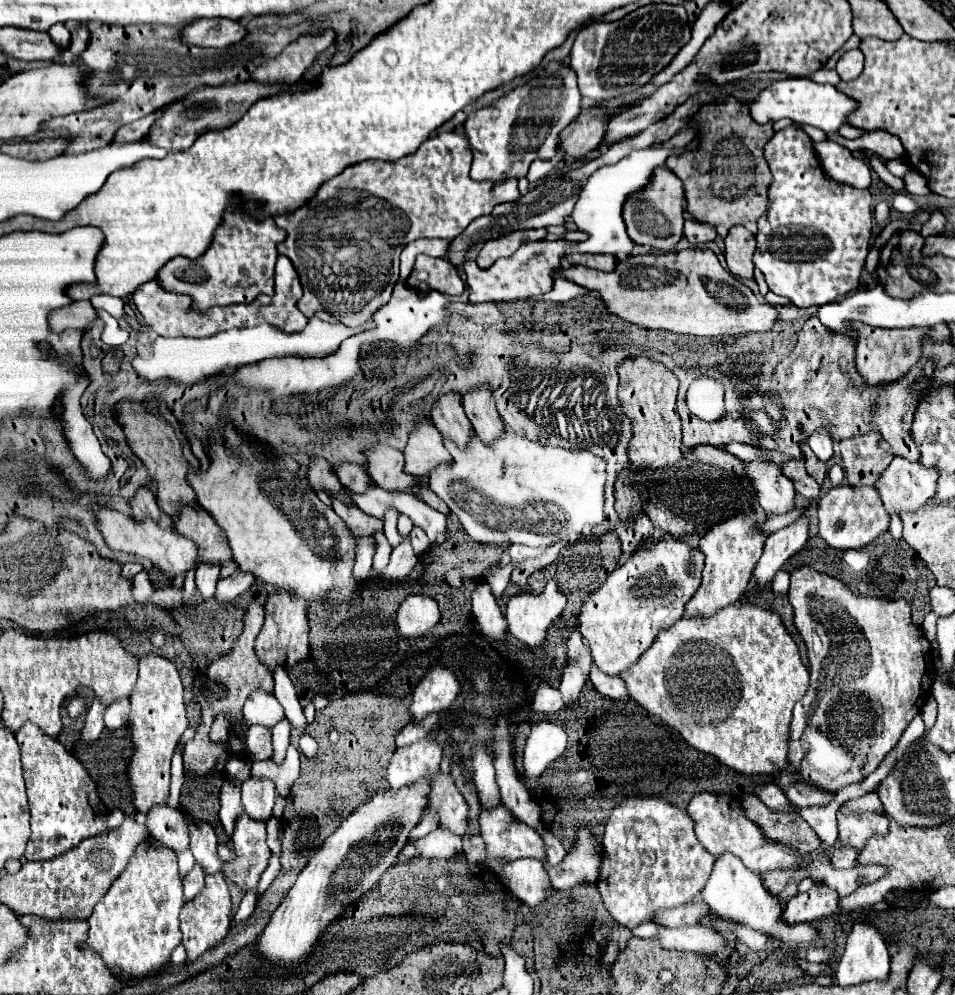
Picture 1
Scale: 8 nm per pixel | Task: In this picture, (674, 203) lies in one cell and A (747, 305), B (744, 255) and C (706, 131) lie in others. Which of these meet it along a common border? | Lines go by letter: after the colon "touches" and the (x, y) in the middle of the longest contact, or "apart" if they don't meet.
A: touches (665, 251)
B: apart
C: touches (682, 185)

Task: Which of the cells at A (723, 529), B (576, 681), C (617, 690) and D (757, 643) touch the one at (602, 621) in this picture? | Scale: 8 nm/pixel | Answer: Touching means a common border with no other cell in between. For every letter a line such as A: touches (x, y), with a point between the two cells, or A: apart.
A: touches (701, 579)
B: touches (587, 645)
C: touches (603, 671)
D: touches (649, 646)

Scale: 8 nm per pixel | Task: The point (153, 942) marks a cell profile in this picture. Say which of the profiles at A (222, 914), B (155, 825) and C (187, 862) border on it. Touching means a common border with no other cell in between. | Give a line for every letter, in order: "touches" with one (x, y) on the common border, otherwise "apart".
A: touches (179, 922)
B: touches (163, 845)
C: touches (178, 867)

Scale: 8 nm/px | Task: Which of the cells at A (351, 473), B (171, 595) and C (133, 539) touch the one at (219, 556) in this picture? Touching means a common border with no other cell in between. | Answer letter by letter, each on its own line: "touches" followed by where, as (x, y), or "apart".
A: apart
B: apart
C: touches (189, 539)

